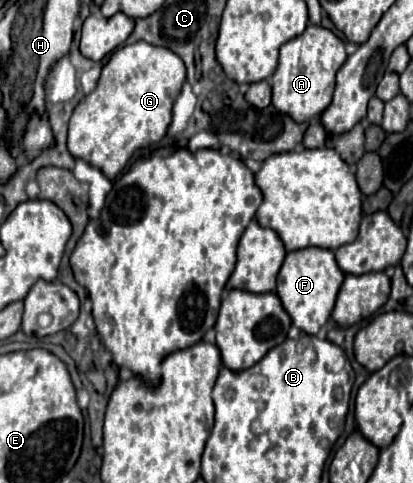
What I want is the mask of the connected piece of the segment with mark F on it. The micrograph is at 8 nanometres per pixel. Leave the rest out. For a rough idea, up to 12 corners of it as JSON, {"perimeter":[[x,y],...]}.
{"perimeter":[[331,250],[285,256],[277,296],[297,328],[317,334],[345,274]]}

